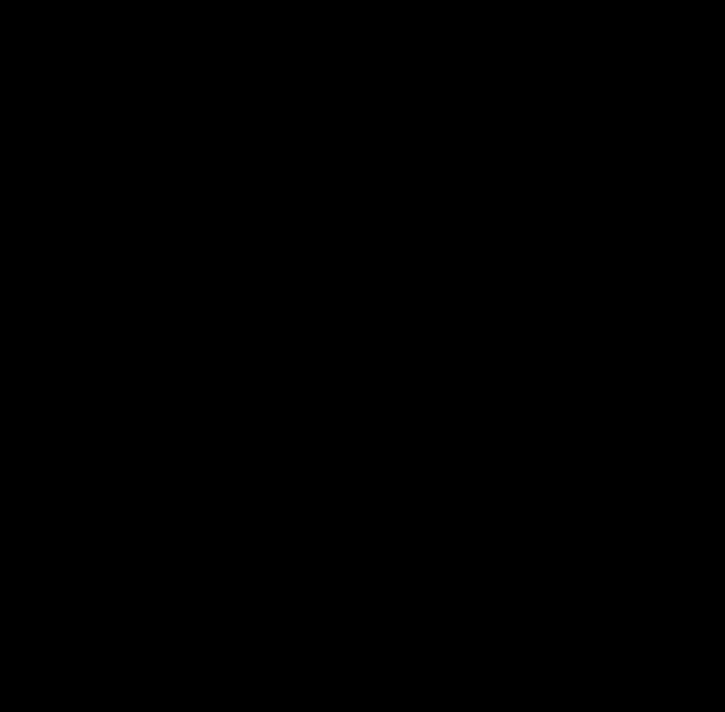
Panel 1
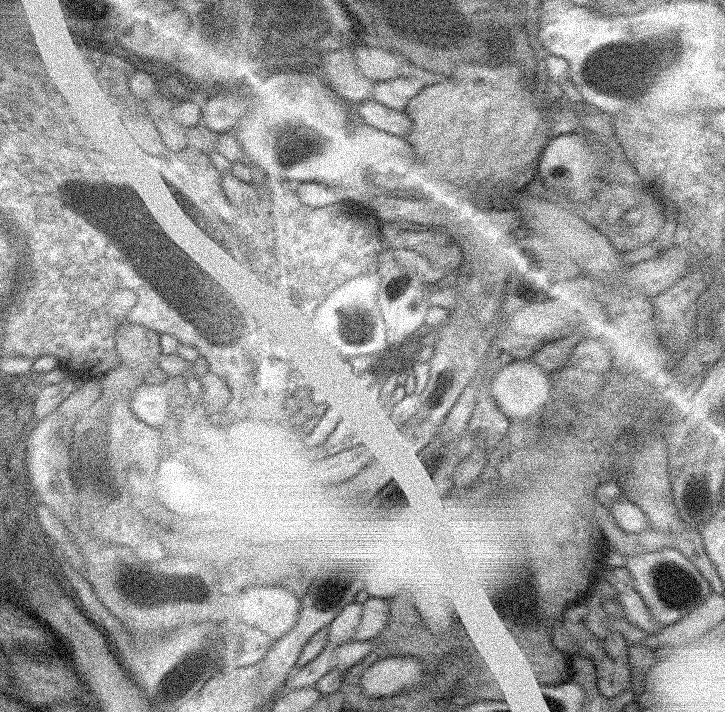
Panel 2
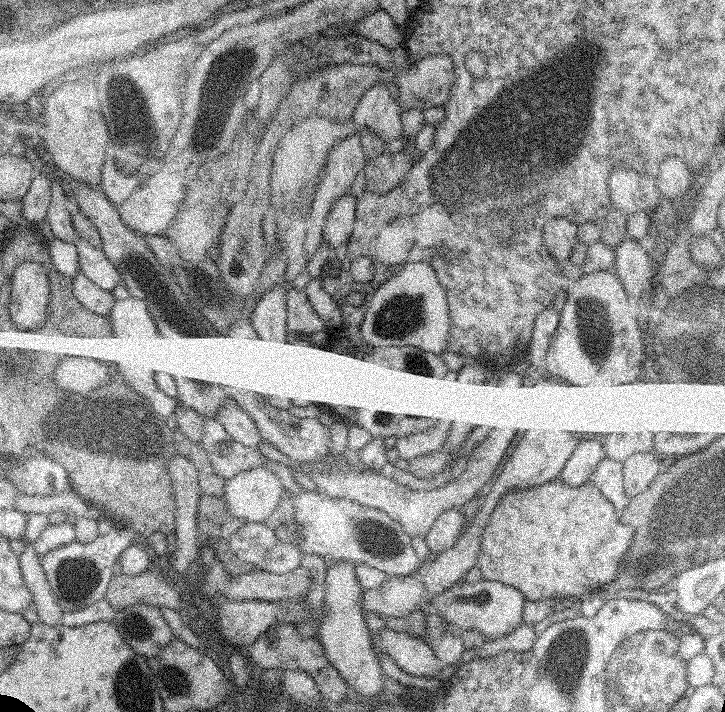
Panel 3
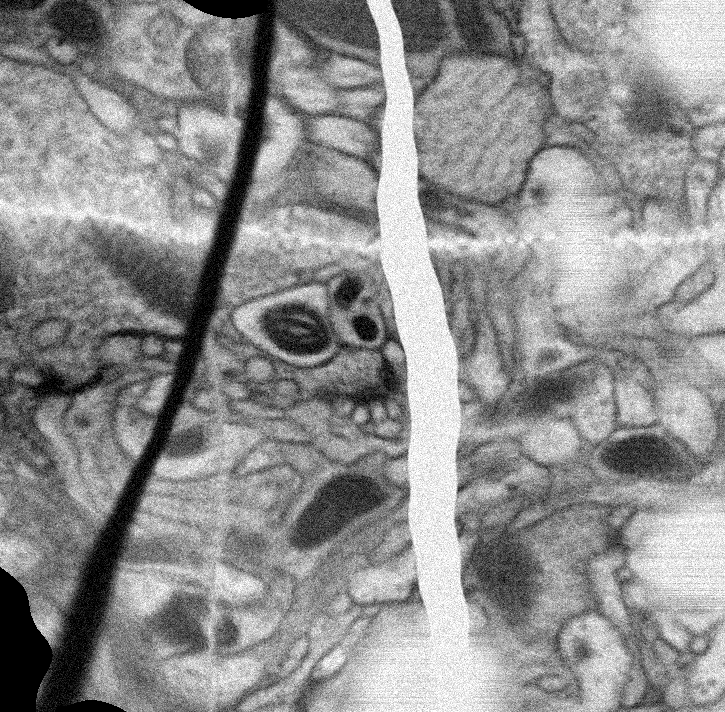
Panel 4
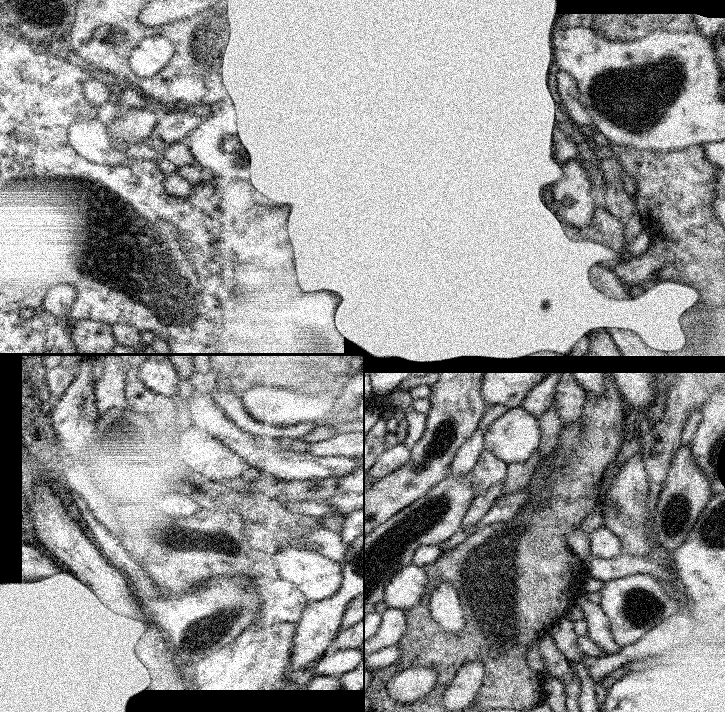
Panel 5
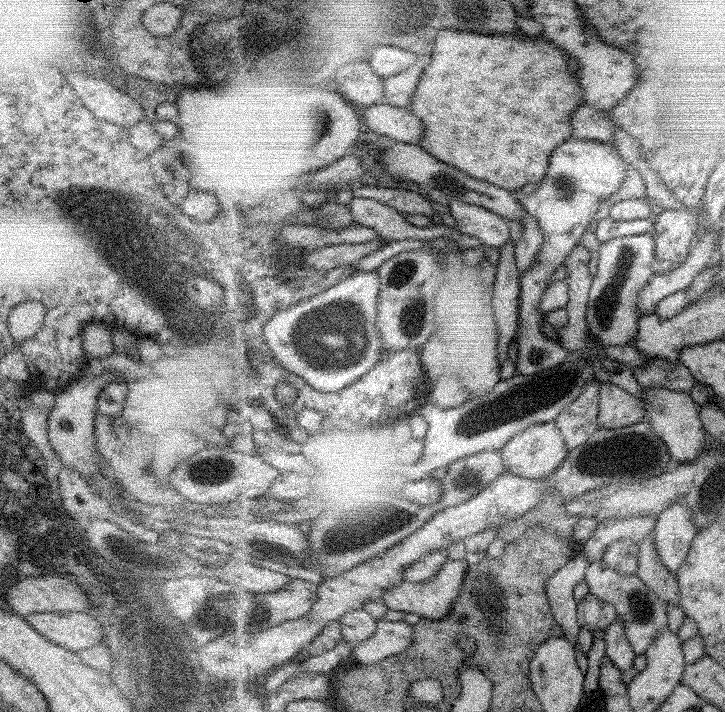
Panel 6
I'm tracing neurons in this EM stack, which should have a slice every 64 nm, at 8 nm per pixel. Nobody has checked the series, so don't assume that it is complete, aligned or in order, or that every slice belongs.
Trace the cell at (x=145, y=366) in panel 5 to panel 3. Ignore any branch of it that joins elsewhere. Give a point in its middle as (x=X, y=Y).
(x=375, y=109)

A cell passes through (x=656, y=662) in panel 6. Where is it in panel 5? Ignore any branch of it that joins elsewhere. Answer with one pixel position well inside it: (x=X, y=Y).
(x=643, y=698)

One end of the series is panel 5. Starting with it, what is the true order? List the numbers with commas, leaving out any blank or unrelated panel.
5, 2, 3, 4, 6

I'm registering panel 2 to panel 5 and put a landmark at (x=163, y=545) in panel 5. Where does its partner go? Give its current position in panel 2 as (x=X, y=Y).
(x=138, y=596)

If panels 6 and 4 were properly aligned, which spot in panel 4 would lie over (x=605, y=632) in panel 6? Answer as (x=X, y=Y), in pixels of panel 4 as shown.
(x=658, y=615)

